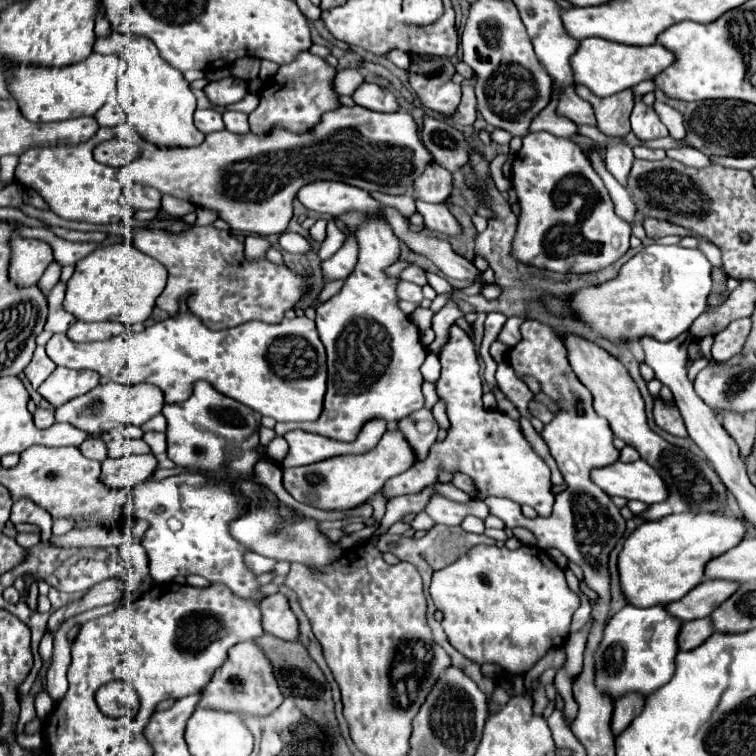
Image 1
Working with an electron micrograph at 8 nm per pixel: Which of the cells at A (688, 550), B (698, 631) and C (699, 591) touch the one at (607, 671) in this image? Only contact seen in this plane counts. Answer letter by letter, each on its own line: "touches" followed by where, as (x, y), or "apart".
A: touches (646, 607)
B: touches (677, 637)
C: touches (673, 615)

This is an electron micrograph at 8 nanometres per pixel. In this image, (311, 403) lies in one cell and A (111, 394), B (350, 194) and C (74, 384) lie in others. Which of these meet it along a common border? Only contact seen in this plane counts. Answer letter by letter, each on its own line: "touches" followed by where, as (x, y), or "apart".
A: touches (148, 383)
B: touches (325, 383)
C: touches (78, 369)

